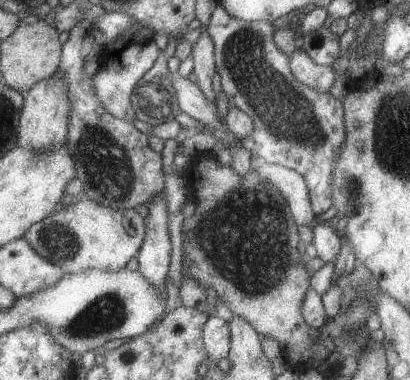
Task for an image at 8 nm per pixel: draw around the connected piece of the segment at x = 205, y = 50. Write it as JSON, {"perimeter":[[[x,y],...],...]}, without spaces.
{"perimeter":[[[203,32],[200,38],[192,44],[191,55],[194,62],[193,72],[196,76],[196,85],[207,97],[207,100],[214,101],[213,90],[211,89],[211,76],[216,68],[214,63],[214,46],[207,32]]]}

